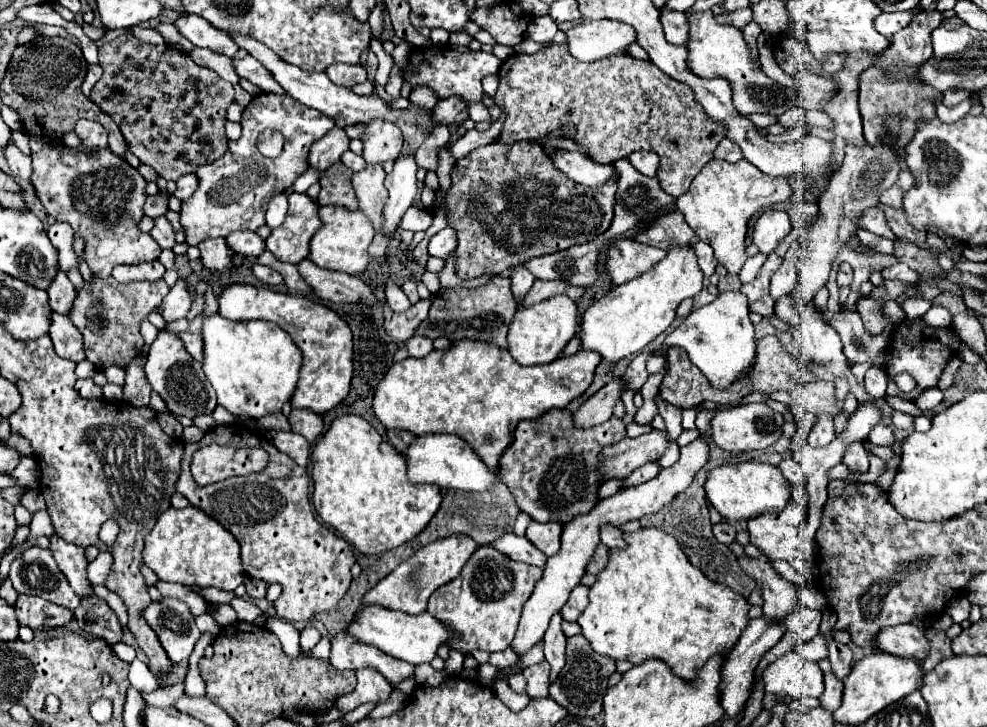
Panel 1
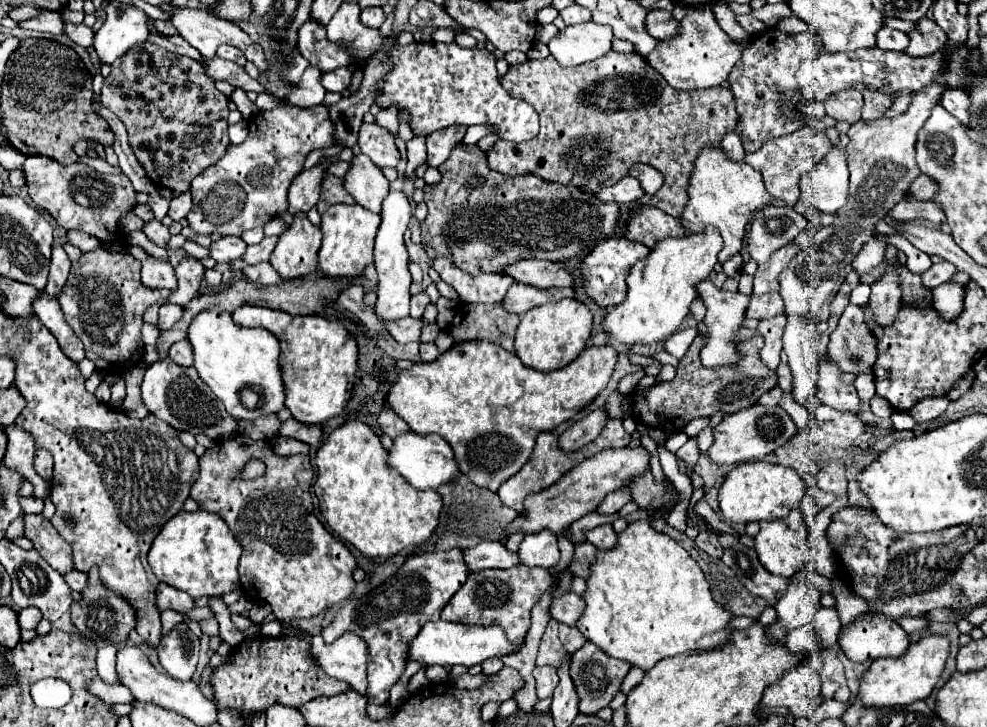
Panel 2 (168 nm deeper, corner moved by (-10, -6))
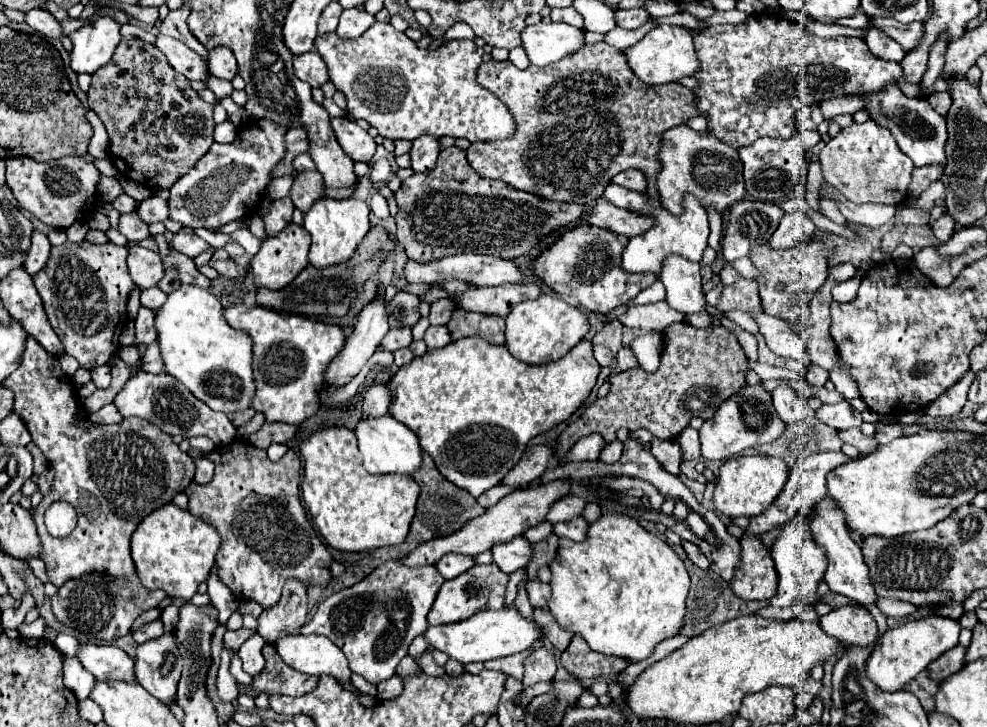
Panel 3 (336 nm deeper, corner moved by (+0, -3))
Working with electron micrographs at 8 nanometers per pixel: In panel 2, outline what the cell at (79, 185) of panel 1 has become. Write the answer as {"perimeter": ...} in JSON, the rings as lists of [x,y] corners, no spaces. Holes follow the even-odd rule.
{"perimeter":[[[34,155],[26,159],[22,171],[26,177],[28,193],[36,207],[46,209],[60,227],[86,231],[98,237],[104,249],[110,249],[116,241],[120,241],[126,247],[124,239],[120,237],[122,233],[118,229],[116,219],[122,219],[138,203],[136,191],[120,167],[112,169],[110,173],[98,173],[80,161],[66,167],[44,155]]]}

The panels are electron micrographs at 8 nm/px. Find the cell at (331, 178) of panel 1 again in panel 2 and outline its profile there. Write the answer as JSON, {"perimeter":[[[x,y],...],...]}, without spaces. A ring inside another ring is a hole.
{"perimeter":[[[326,175],[324,177],[324,183],[322,183],[322,193],[320,193],[320,199],[318,199],[318,211],[324,213],[326,209],[330,209],[332,205],[336,203],[348,203],[348,205],[354,205],[354,197],[344,189],[344,179],[340,177],[334,177],[334,175]]]}

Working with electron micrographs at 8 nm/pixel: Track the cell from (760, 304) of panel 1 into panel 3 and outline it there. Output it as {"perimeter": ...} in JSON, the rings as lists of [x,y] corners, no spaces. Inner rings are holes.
{"perimeter":[[[740,278],[732,286],[726,286],[720,294],[716,310],[730,312],[730,310],[744,310],[744,312],[760,312],[758,310],[758,286],[752,280]]]}

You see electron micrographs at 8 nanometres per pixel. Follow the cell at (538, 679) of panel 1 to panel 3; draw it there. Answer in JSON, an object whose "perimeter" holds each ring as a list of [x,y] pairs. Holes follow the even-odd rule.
{"perimeter":[[[536,648],[526,660],[524,660],[524,688],[532,686],[536,682],[550,682],[554,680],[554,672],[556,672],[556,660],[554,654],[550,650]]]}

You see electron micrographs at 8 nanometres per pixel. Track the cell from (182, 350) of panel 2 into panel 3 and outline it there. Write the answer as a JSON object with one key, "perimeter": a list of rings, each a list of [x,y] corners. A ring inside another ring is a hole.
{"perimeter":[[[156,342],[146,348],[146,352],[144,352],[144,356],[142,356],[142,370],[144,370],[144,372],[150,372],[150,374],[152,374],[152,372],[154,372],[154,374],[162,372],[162,358],[160,358],[158,344],[156,344]]]}

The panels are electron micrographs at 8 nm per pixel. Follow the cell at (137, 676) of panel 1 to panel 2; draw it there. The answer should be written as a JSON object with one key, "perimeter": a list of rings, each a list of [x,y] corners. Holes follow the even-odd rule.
{"perimeter":[[[104,645],[98,649],[98,657],[96,657],[98,675],[100,675],[100,679],[108,681],[110,685],[120,683],[120,679],[116,677],[116,653],[117,648],[114,645]]]}

